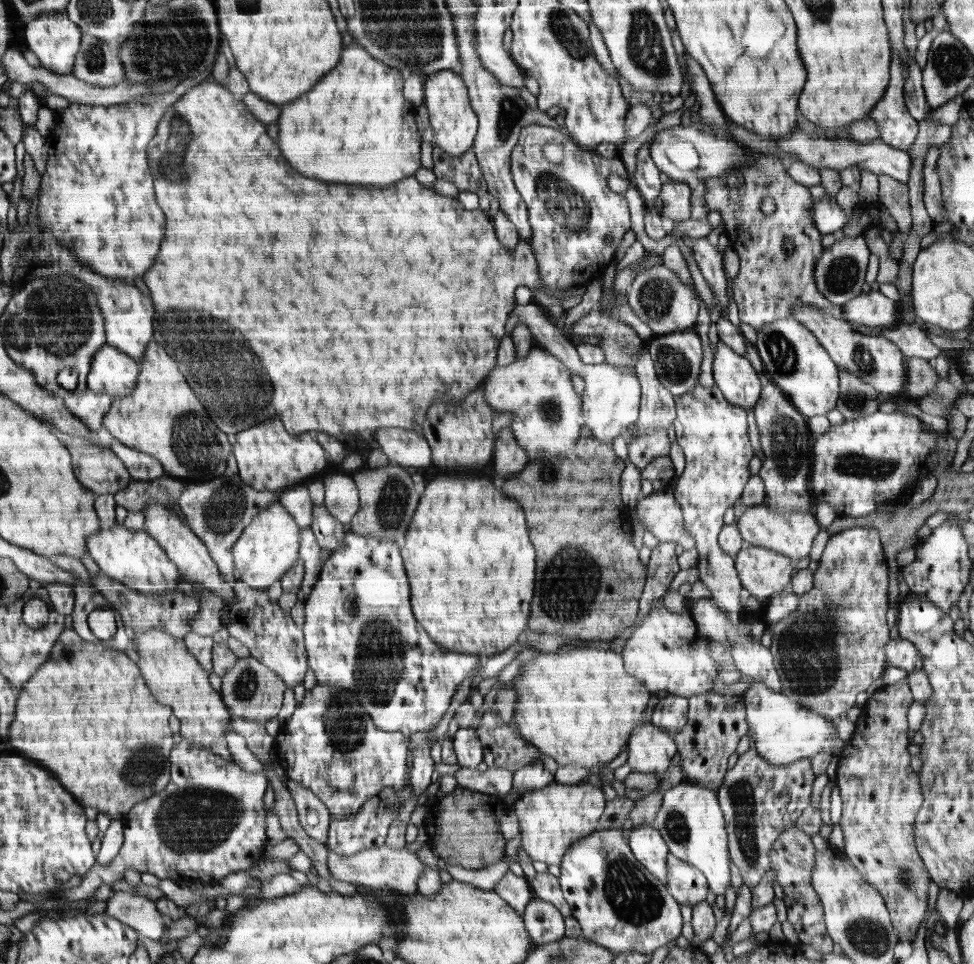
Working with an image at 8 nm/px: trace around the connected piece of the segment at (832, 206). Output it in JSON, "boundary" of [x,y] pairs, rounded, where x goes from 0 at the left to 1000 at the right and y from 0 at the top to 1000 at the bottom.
{"boundary":[[[846,203],[836,207],[834,214],[834,225],[844,244],[858,243],[871,232],[869,220],[862,216],[857,206],[850,206]]]}

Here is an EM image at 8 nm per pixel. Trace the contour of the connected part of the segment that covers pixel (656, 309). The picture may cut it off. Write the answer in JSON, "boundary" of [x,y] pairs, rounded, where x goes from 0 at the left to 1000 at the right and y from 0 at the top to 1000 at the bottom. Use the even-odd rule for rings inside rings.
{"boundary":[[[671,275],[659,281],[647,296],[643,304],[647,320],[665,336],[674,348],[688,346],[688,344],[704,343],[714,340],[719,320],[719,311],[714,299],[702,295],[698,286],[682,275]]]}

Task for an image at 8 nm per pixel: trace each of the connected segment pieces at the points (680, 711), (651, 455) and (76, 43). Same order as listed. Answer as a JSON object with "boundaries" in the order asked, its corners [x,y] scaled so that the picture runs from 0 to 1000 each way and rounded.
{"boundaries":[[[[686,721],[676,727],[667,751],[671,754],[682,755],[684,759],[698,759],[705,751],[707,739],[707,725],[694,721]]],[[[653,439],[644,442],[637,450],[642,454],[645,465],[646,479],[652,481],[658,489],[665,483],[665,480],[676,473],[688,472],[688,456],[684,446],[671,446],[671,448],[657,448]]],[[[67,10],[49,12],[33,23],[25,25],[25,41],[31,51],[41,62],[41,66],[63,78],[74,77],[77,71],[78,54],[82,53],[85,41],[84,31],[81,26],[69,17]]]]}

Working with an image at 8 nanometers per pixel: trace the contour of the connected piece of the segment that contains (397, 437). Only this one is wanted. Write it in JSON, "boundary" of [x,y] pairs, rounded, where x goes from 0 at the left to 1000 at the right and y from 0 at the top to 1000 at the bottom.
{"boundary":[[[392,444],[390,448],[384,448],[384,455],[402,481],[435,488],[445,481],[443,462],[433,448],[427,449],[424,445],[415,444]]]}

